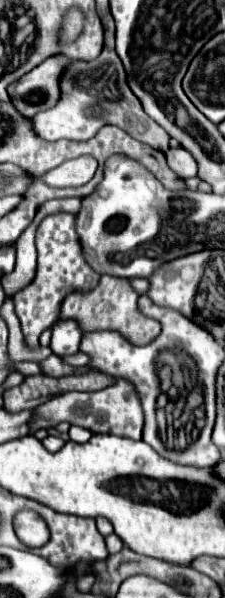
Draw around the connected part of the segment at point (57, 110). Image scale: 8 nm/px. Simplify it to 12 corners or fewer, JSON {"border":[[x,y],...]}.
{"border":[[114,35],[94,61],[68,59],[60,101],[32,117],[46,141],[104,125],[166,151],[170,135],[126,83]]}

